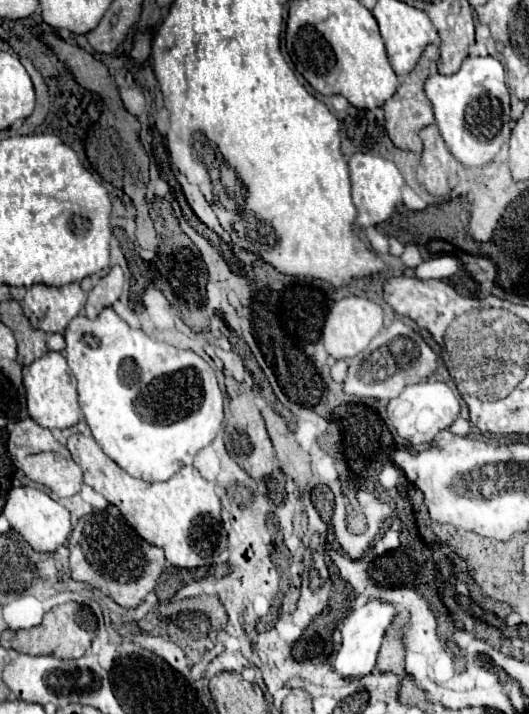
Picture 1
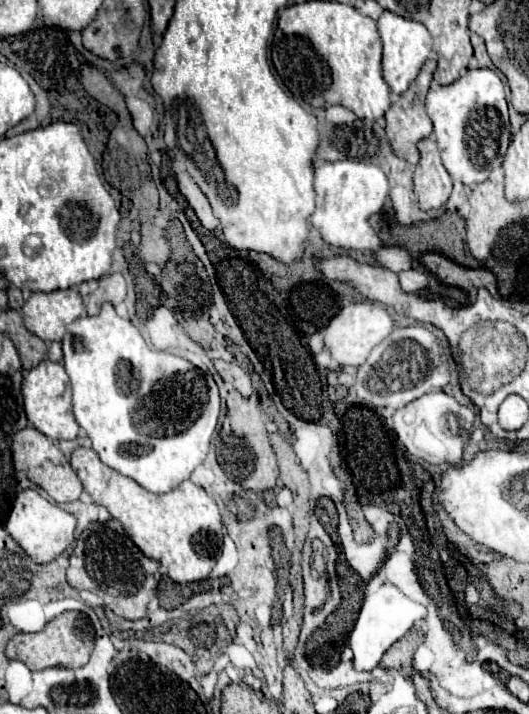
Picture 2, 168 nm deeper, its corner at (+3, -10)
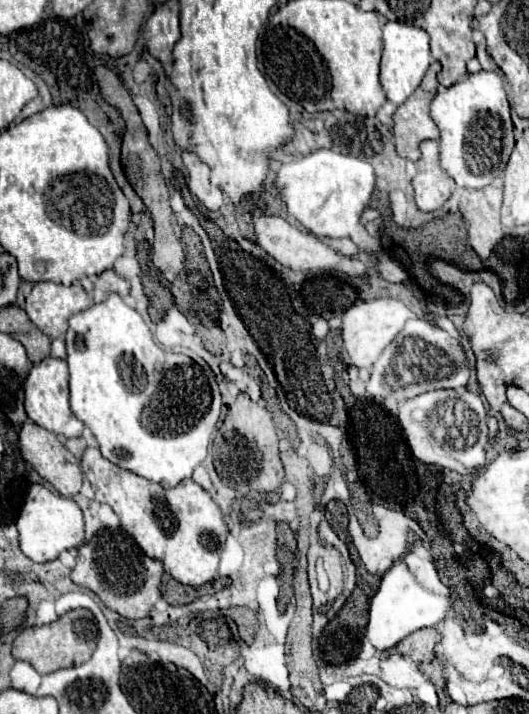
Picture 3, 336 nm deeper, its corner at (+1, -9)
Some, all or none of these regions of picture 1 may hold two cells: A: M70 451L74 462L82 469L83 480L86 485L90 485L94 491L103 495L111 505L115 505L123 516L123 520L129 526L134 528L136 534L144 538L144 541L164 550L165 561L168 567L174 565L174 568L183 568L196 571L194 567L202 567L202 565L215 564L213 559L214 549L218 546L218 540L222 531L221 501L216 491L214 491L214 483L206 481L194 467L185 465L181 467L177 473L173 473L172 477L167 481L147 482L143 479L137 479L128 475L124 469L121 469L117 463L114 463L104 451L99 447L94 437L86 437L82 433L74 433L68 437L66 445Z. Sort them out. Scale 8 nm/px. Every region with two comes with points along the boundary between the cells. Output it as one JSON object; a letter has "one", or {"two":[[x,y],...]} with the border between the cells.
{"A":"one"}

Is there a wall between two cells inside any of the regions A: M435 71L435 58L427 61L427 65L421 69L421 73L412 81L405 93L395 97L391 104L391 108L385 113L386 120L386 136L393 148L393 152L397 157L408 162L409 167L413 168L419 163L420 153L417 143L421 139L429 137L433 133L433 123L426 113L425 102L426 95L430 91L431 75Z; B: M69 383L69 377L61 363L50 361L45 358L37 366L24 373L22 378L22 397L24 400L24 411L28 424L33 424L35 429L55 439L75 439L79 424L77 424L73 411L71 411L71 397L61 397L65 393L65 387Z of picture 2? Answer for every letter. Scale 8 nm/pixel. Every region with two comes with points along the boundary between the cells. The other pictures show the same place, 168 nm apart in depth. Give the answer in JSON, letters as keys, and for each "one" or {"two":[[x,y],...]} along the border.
{"A":"one","B":"one"}

